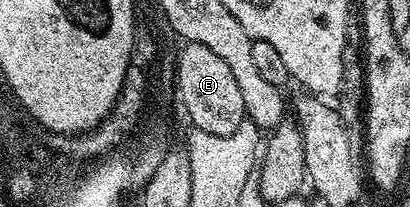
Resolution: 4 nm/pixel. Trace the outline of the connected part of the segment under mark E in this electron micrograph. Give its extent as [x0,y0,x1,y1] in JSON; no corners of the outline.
[175,43,244,134]

